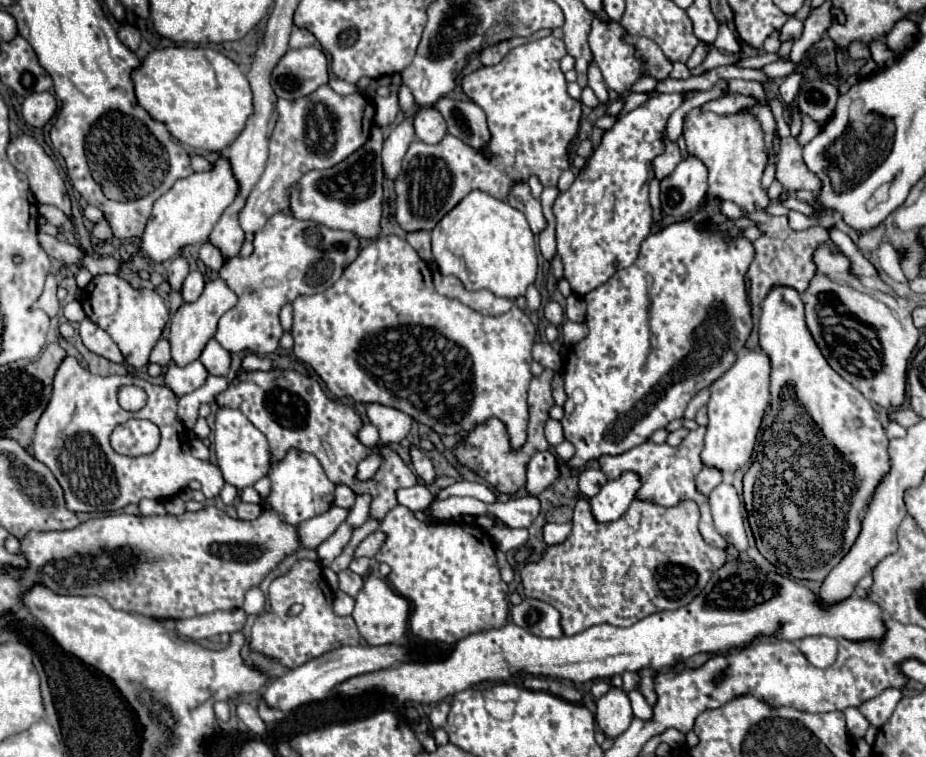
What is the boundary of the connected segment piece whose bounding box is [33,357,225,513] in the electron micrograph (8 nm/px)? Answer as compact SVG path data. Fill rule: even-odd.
M65 357L55 373L51 401L35 429L33 457L47 465L57 477L65 493L65 507L73 513L109 513L129 503L139 503L141 499L163 501L181 493L193 479L203 485L205 497L213 499L225 483L219 467L191 455L191 439L177 417L177 397L171 389L153 385L131 373L99 377L83 369L73 357ZM121 385L143 387L149 395L147 405L137 413L123 411L117 403L117 389ZM129 419L147 419L161 429L161 441L153 453L143 457L123 457L113 451L109 437L117 425Z

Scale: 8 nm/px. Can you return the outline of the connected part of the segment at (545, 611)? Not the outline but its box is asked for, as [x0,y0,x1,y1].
[511,599,561,637]

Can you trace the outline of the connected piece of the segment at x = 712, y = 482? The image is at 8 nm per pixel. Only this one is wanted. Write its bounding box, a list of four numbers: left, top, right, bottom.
[697,467,721,495]

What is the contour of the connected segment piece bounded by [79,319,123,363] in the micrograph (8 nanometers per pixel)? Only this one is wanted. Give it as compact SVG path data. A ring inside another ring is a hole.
M83 319L81 327L79 327L79 335L81 335L83 345L89 351L93 351L93 353L97 353L97 355L101 355L101 357L105 357L109 361L123 363L123 355L117 349L117 345L113 343L113 339L99 325L95 325L93 321Z

